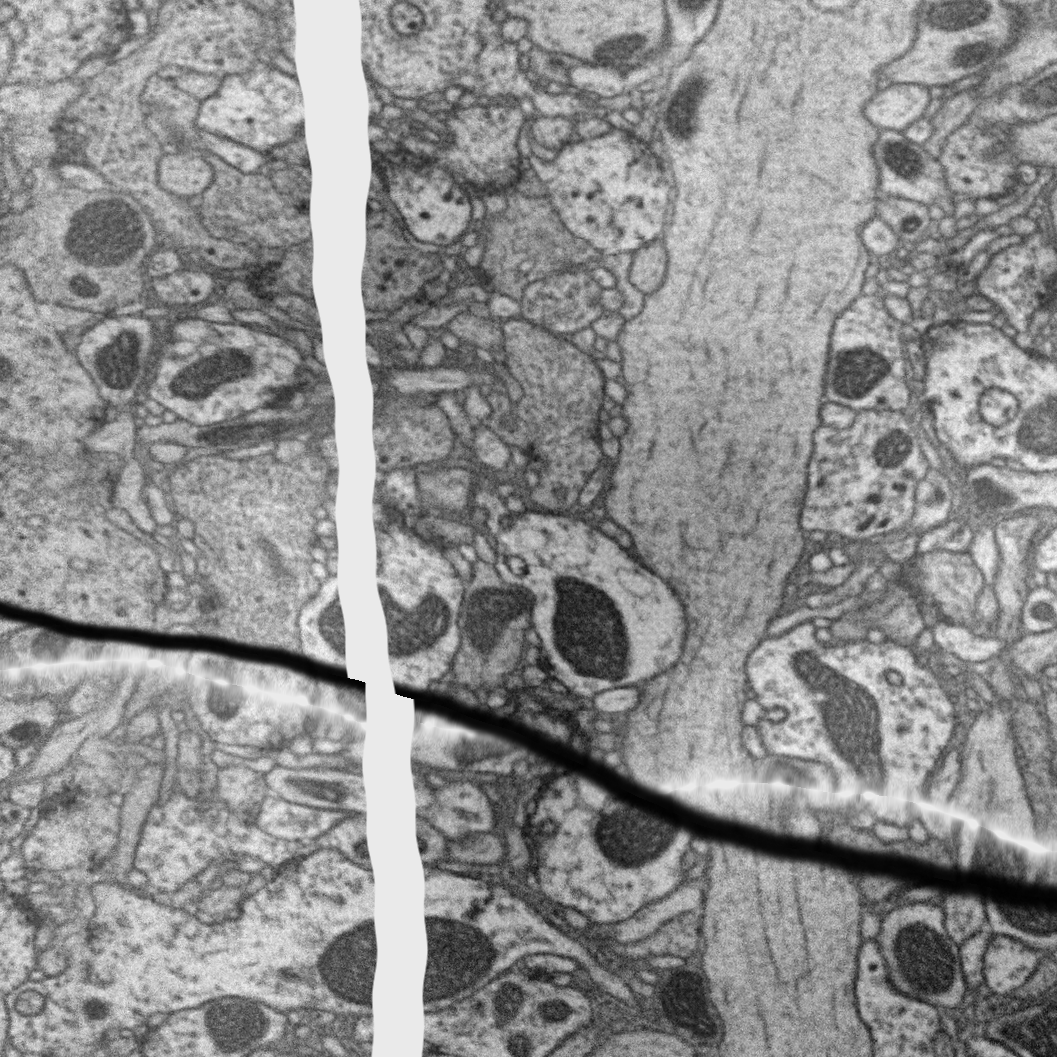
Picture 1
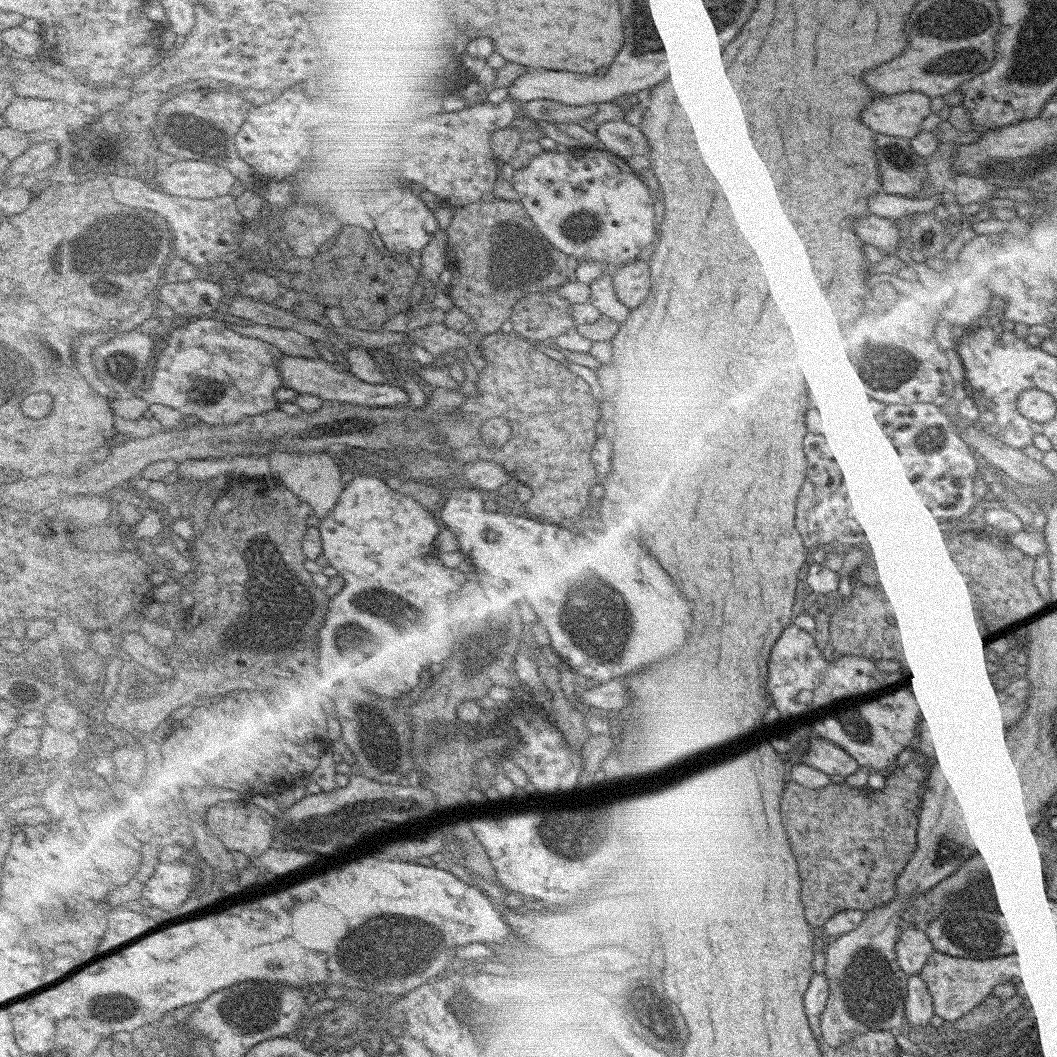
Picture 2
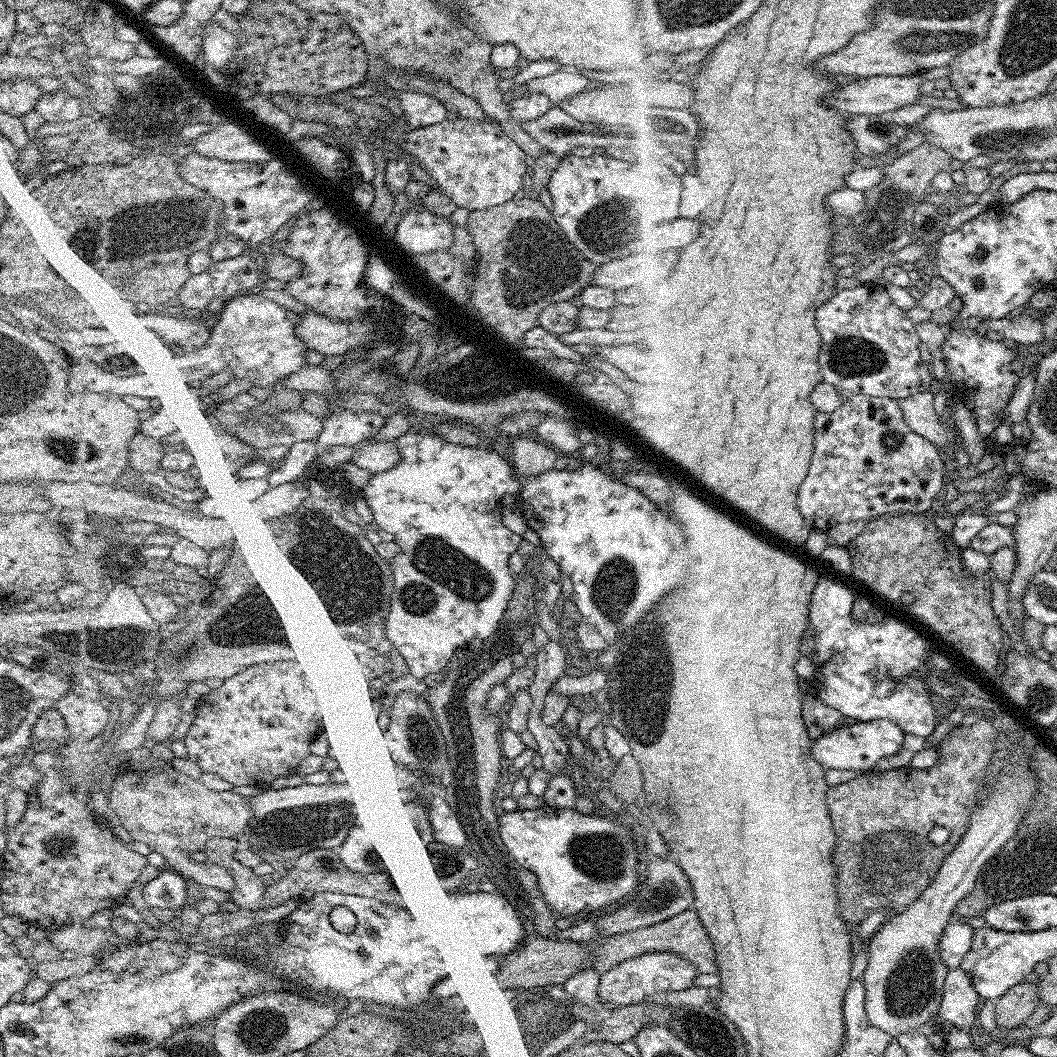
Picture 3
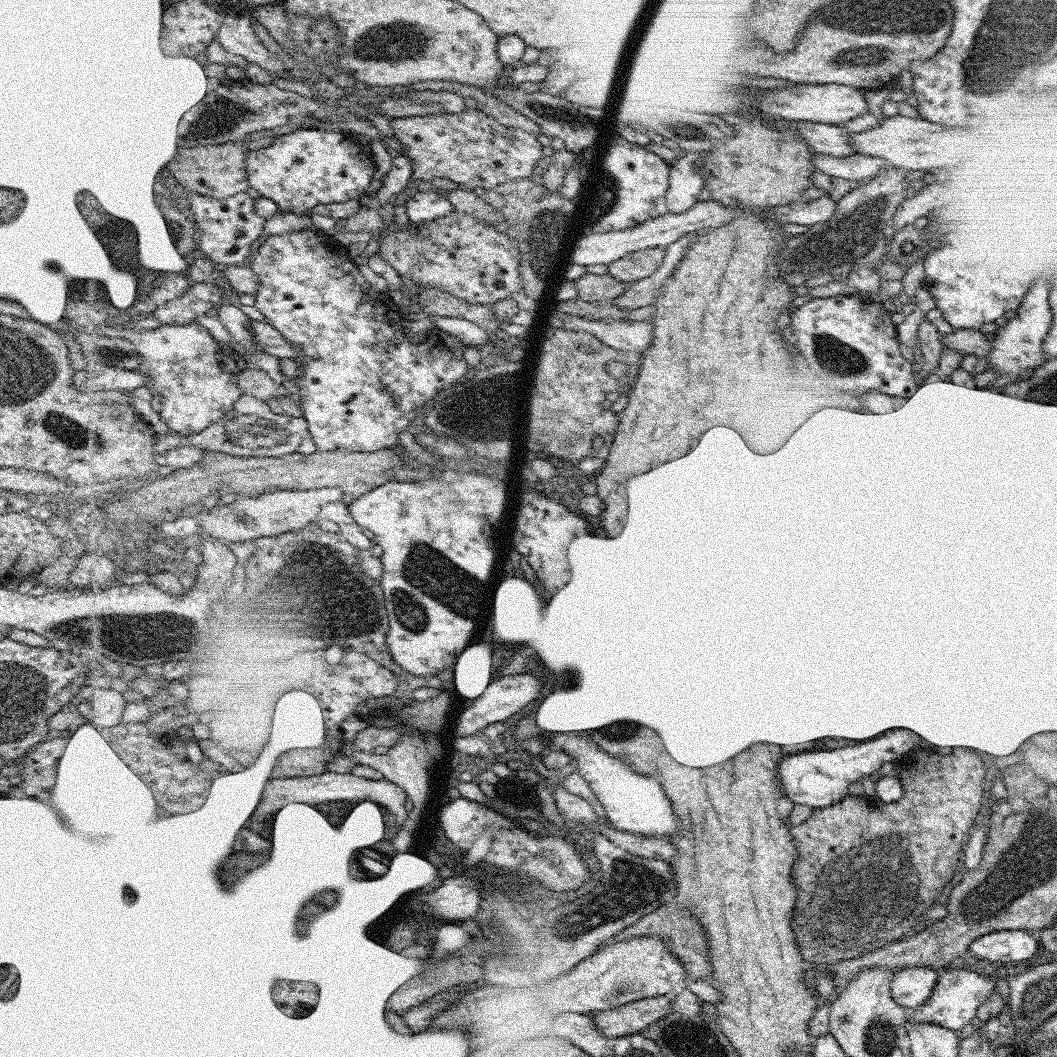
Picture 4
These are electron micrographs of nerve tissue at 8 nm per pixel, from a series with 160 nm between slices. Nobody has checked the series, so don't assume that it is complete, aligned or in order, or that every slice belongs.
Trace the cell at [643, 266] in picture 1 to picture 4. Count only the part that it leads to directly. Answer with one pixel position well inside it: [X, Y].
[639, 266]

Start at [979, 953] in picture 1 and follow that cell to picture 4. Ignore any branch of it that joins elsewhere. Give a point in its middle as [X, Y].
[934, 1050]

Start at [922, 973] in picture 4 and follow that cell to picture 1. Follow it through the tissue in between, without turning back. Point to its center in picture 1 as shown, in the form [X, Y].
[965, 914]

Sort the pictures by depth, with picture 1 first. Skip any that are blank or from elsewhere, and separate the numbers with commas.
1, 2, 3, 4

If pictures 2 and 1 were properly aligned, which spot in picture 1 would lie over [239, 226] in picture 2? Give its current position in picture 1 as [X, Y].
[220, 219]

